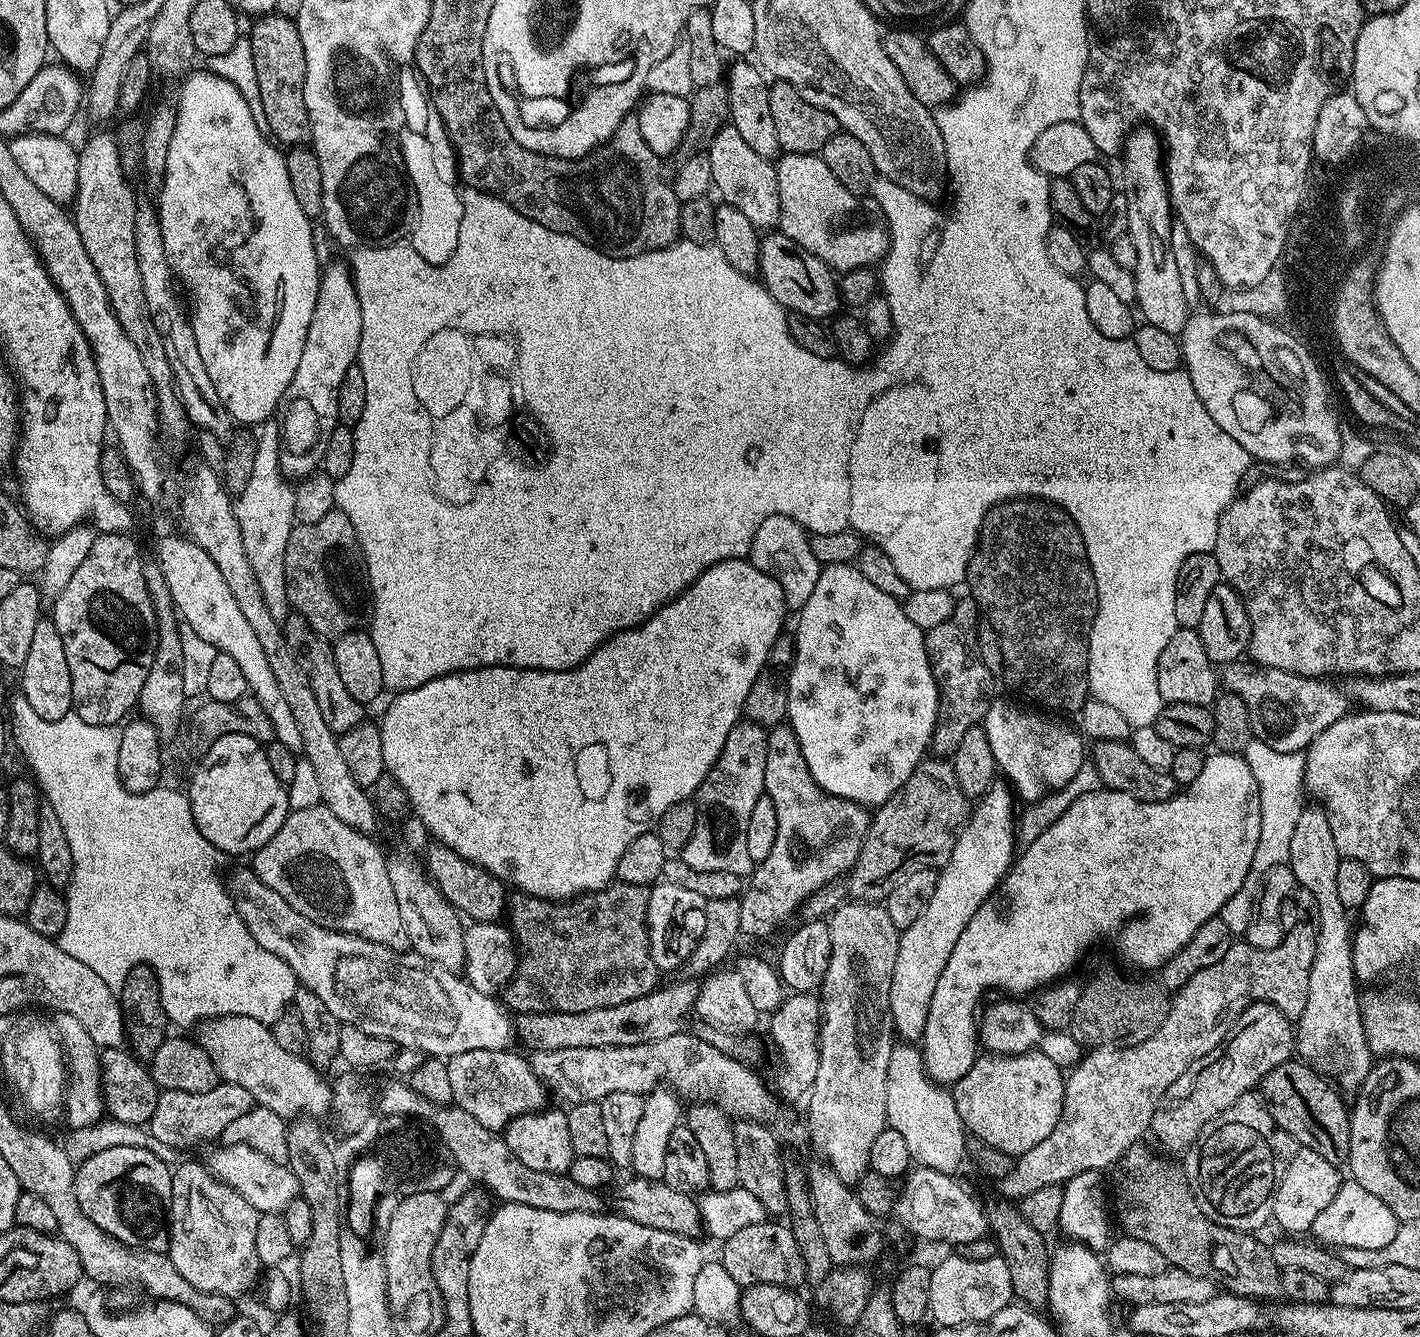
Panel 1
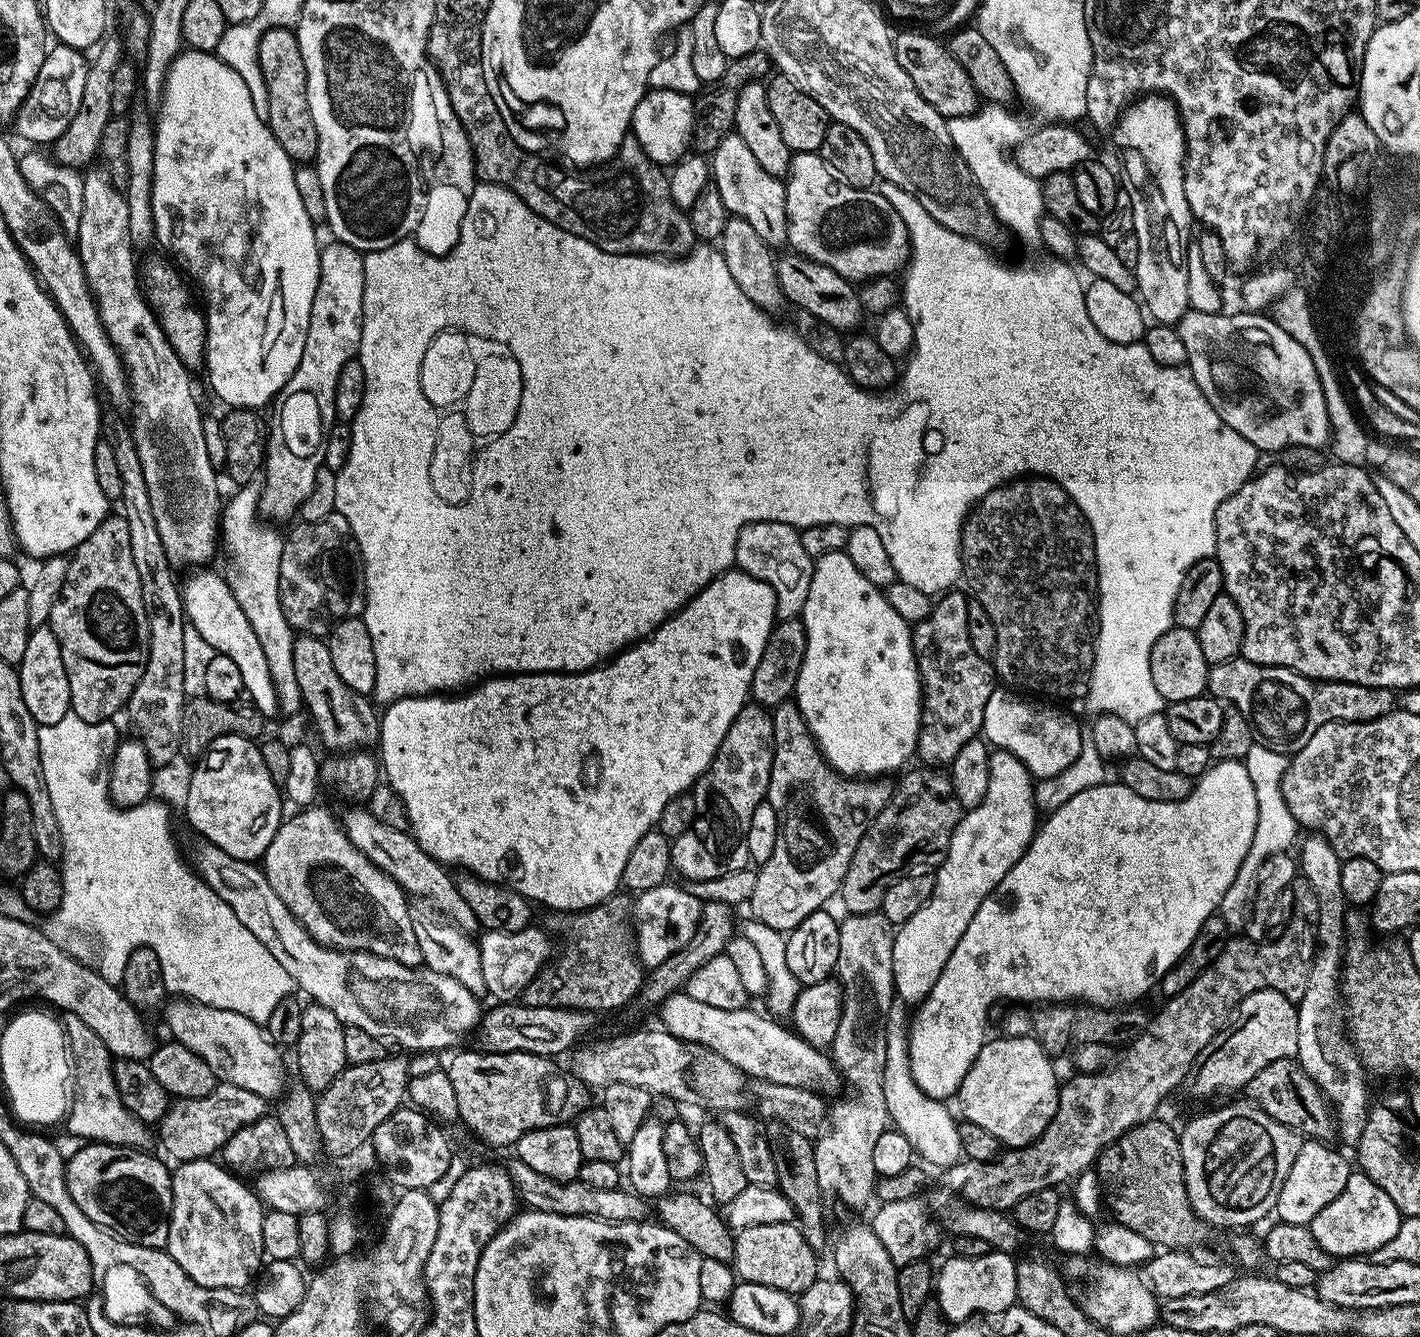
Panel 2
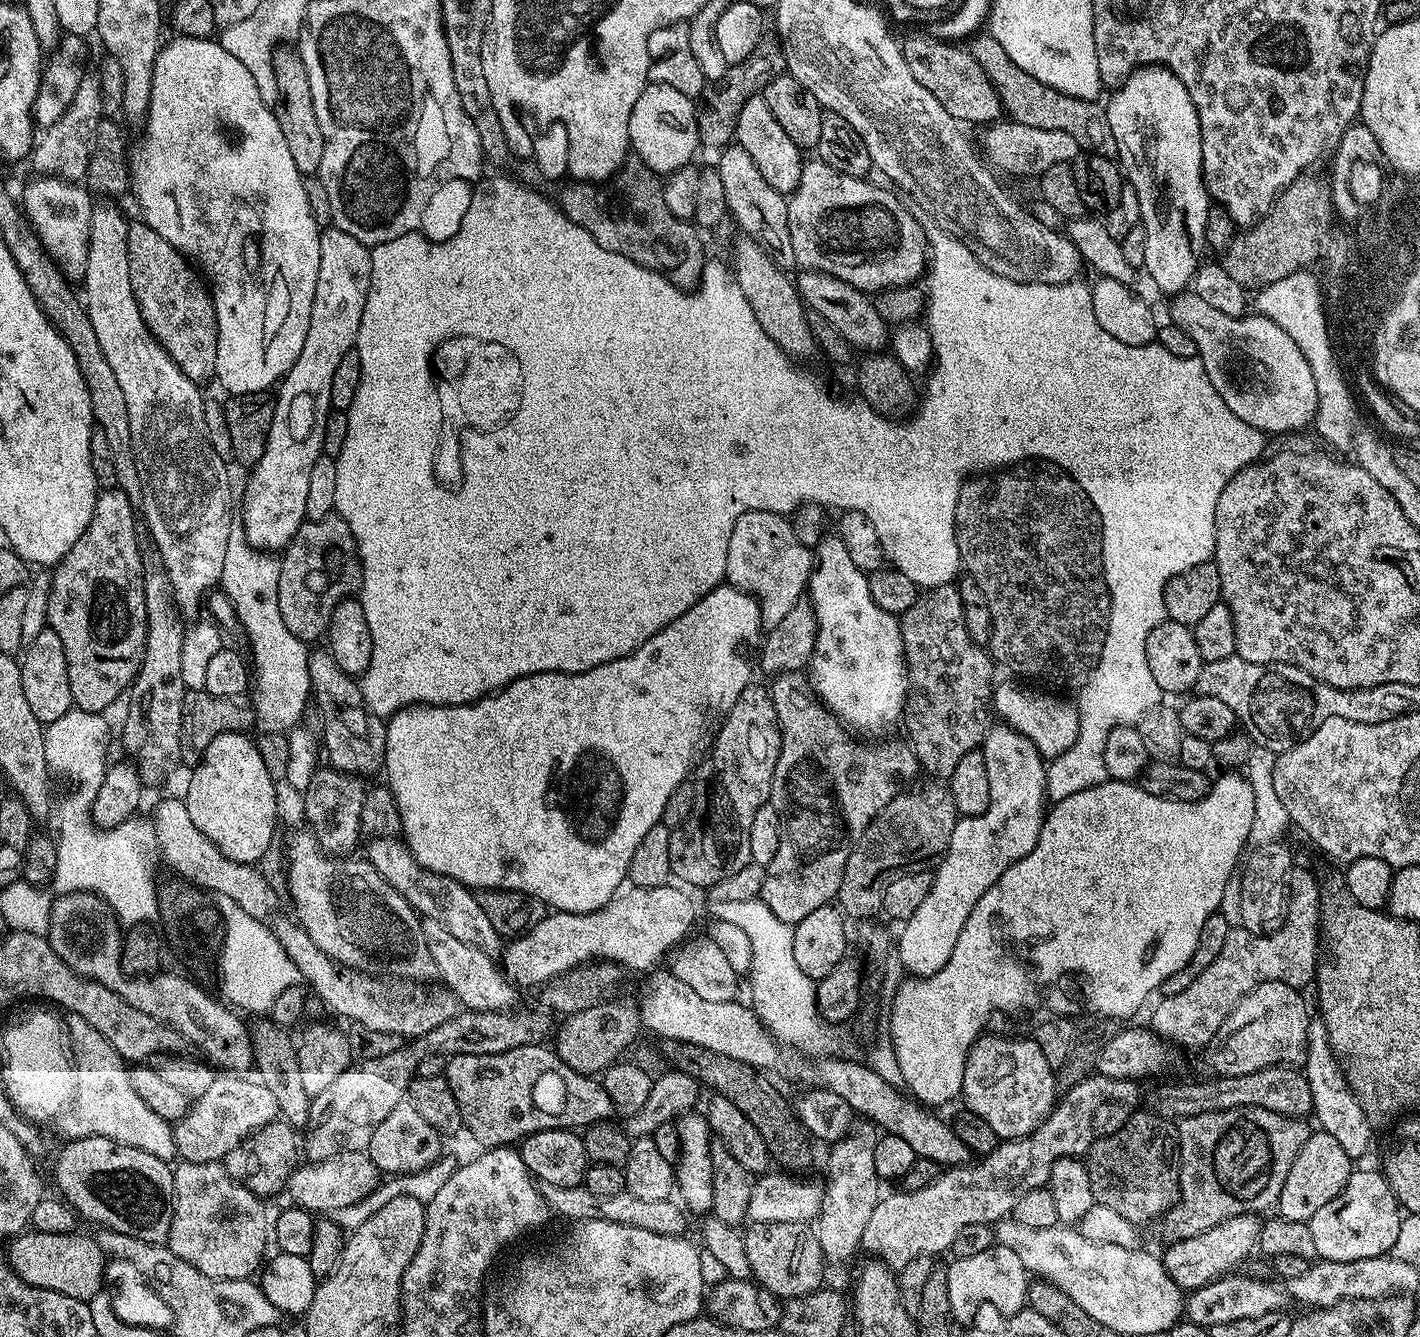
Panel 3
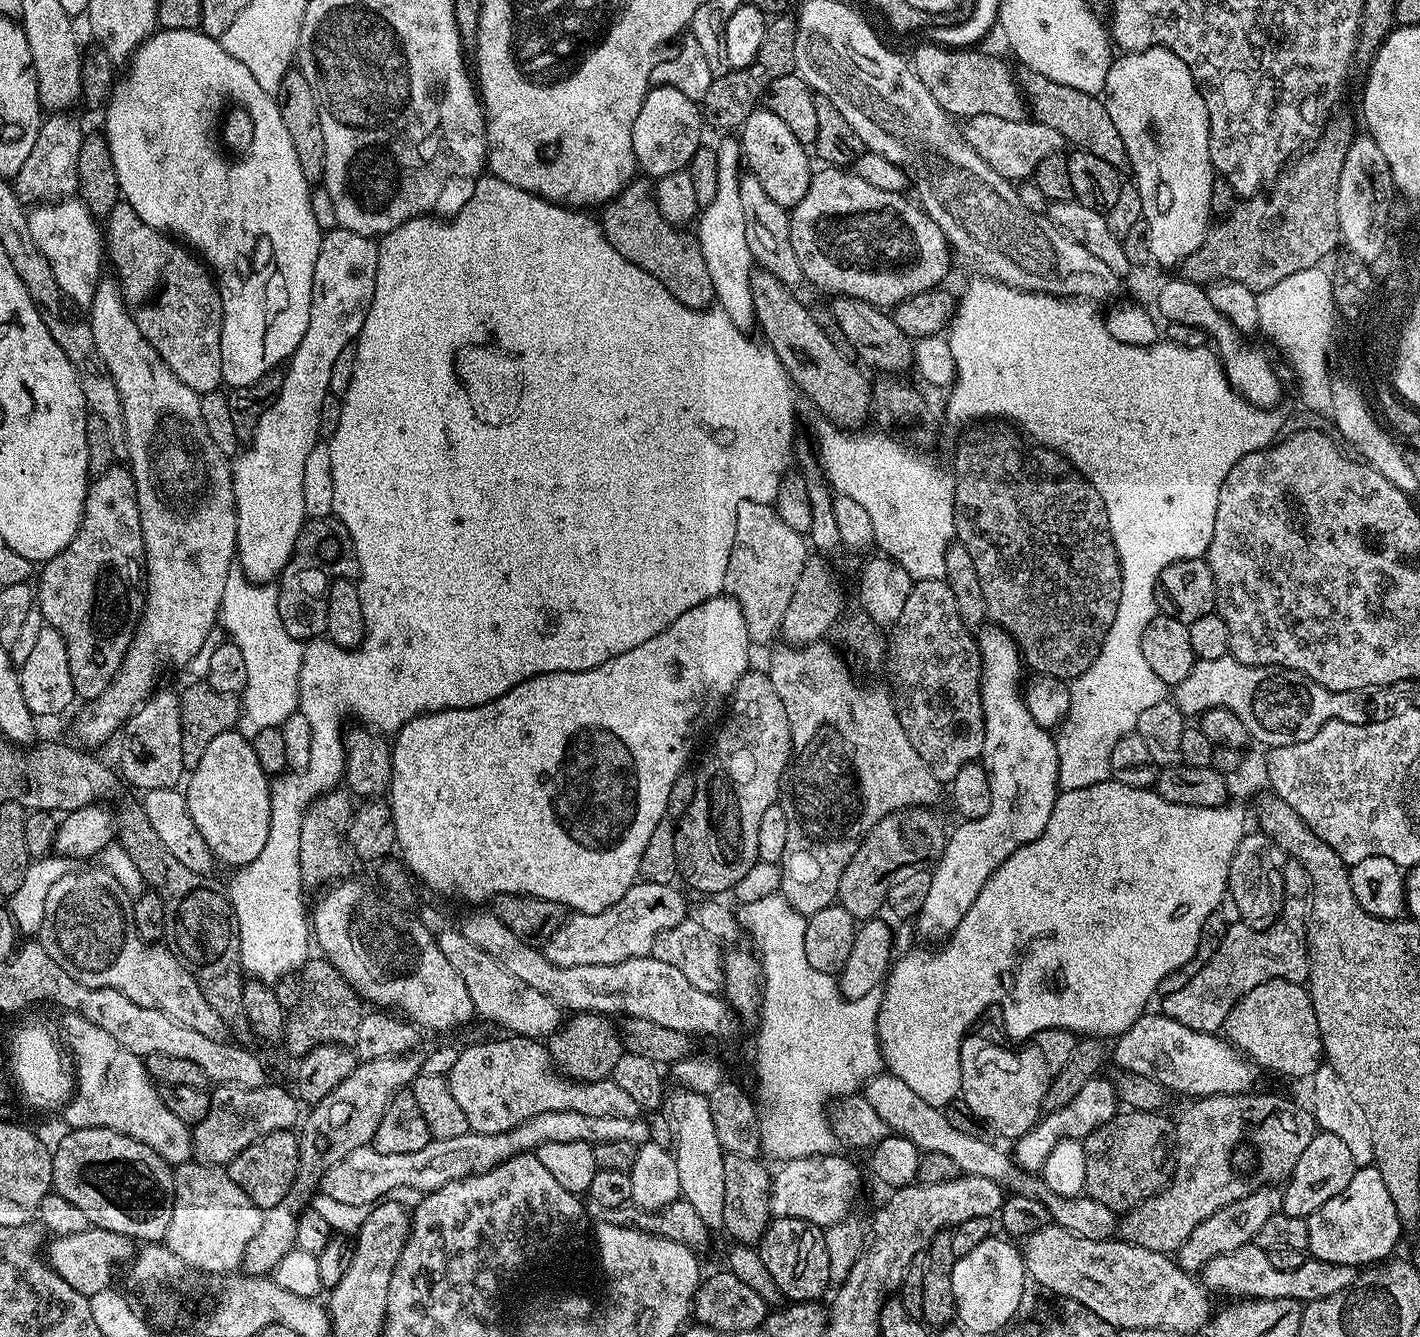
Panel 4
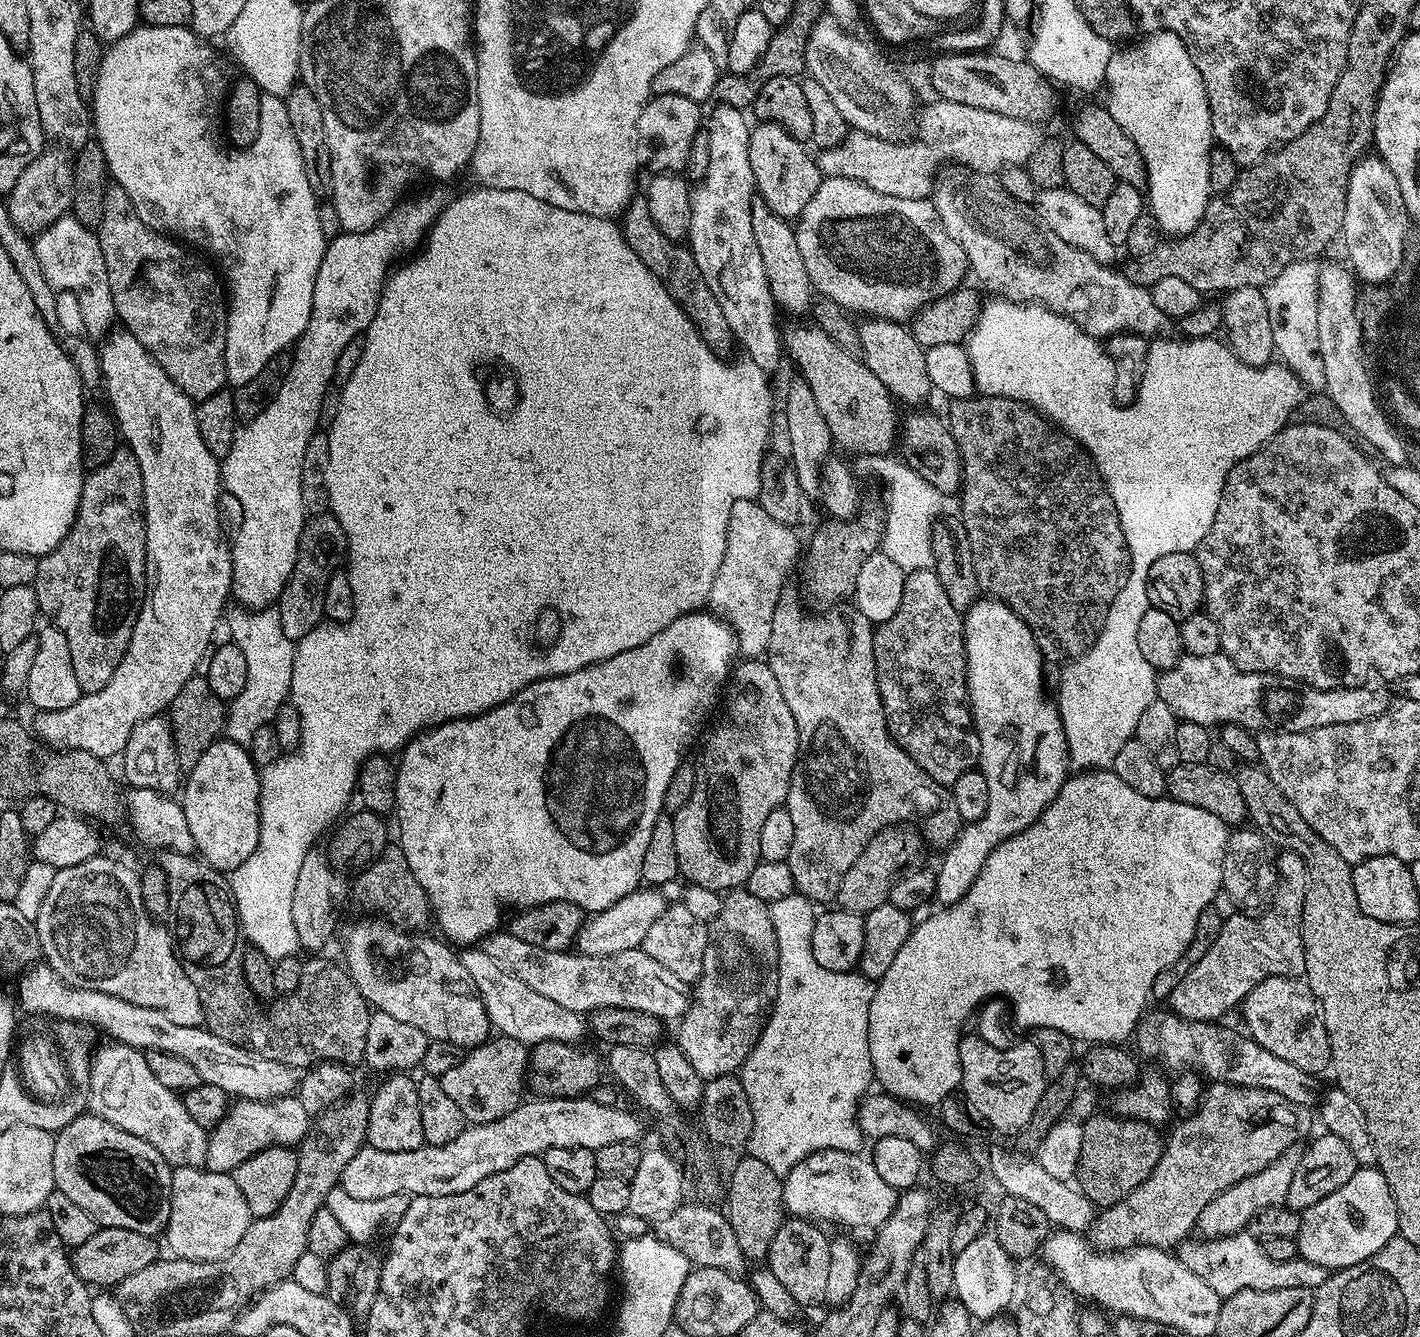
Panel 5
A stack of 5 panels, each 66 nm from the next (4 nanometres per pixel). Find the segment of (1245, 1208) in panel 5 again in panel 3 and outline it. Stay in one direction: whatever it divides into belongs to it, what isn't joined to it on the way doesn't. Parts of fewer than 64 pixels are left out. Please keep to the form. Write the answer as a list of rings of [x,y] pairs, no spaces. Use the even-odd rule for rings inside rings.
[[[1247,1212],[1234,1218],[1226,1218],[1226,1222],[1218,1222],[1216,1226],[1210,1226],[1210,1230],[1194,1234],[1185,1240],[1173,1240],[1167,1245],[1168,1249],[1162,1252],[1162,1263],[1168,1277],[1171,1278],[1181,1290],[1191,1290],[1206,1286],[1212,1280],[1218,1280],[1221,1276],[1231,1273],[1242,1260],[1251,1254],[1252,1248],[1257,1247],[1260,1239],[1260,1225],[1262,1223],[1259,1215]]]

